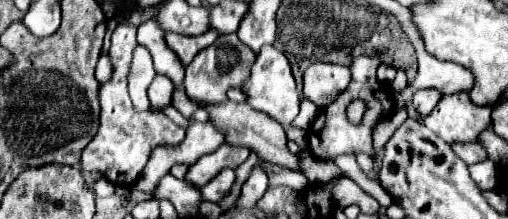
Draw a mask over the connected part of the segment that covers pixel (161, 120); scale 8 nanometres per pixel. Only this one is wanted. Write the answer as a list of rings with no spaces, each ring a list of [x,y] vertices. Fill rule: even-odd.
[[[119,24],[111,36],[109,55],[113,63],[113,77],[109,83],[101,85],[99,103],[101,103],[101,127],[95,139],[85,147],[81,157],[81,169],[85,171],[101,171],[115,185],[133,185],[141,175],[151,151],[161,145],[175,145],[185,139],[185,131],[167,119],[163,113],[143,111],[137,113],[131,105],[131,97],[127,91],[127,75],[131,71],[133,51],[137,47],[137,27]]]

